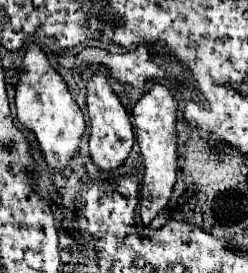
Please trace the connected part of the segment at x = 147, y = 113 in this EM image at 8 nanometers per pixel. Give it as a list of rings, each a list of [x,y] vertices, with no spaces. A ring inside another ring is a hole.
[[[154,85],[132,109],[134,115],[134,127],[136,127],[136,141],[140,145],[140,153],[144,157],[144,177],[140,185],[140,217],[142,225],[148,225],[160,209],[166,207],[172,187],[176,183],[176,101],[170,93],[170,89],[162,85]]]

